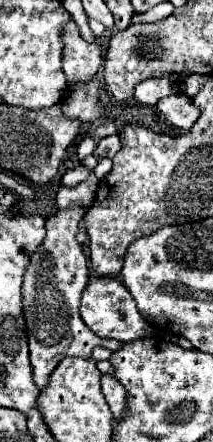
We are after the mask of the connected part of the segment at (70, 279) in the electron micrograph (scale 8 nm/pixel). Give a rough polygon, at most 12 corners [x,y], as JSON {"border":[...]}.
{"border":[[85,209],[45,221],[23,281],[33,381],[67,355],[114,352],[79,315],[89,283],[75,241]]}

